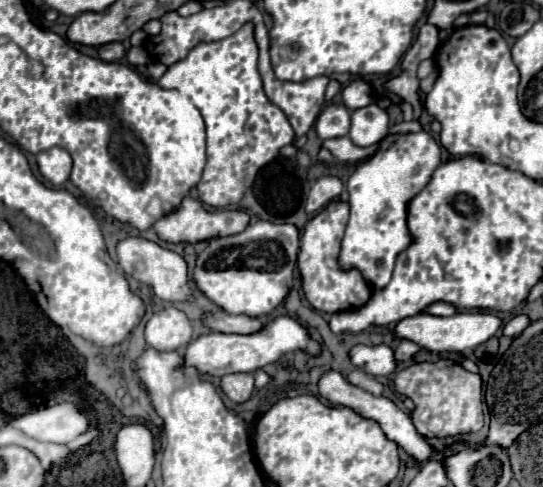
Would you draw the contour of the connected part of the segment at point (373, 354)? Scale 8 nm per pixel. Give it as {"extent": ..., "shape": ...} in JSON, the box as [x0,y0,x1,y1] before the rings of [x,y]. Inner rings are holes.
{"extent":[350,346,398,376],"shape":[[[354,346],[350,350],[350,360],[356,368],[370,376],[388,376],[396,370],[398,362],[394,358],[392,348],[380,346]]]}

